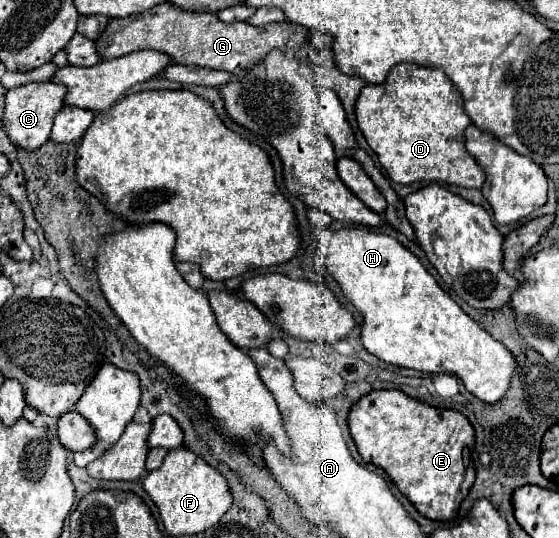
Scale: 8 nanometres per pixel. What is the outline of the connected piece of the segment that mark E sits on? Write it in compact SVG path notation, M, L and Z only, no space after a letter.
M398 389L390 391L372 391L364 395L350 411L350 433L358 447L358 453L364 461L374 463L376 467L384 469L392 483L400 489L402 495L410 499L410 503L428 519L450 521L458 515L462 501L468 497L476 471L472 465L464 465L462 451L468 445L474 445L474 429L470 421L454 409L436 409L426 403L420 403Z

